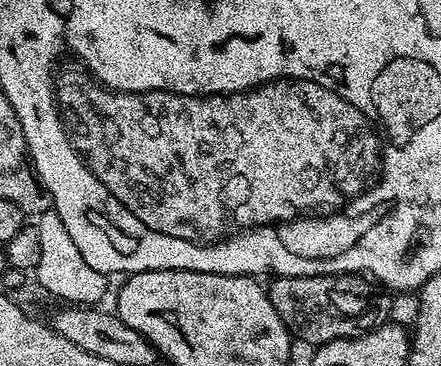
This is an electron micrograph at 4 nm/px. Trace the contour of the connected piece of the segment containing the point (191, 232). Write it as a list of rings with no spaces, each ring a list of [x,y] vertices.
[[[60,69],[55,83],[55,101],[59,104],[63,124],[75,146],[76,154],[86,162],[93,176],[97,176],[97,180],[101,180],[101,184],[105,184],[105,188],[109,188],[109,192],[117,196],[117,200],[121,200],[121,204],[127,206],[129,212],[137,216],[137,220],[141,220],[150,230],[162,234],[206,244],[219,241],[232,229],[230,226],[234,222],[240,222],[238,225],[243,228],[269,226],[280,220],[290,219],[291,210],[319,212],[322,211],[319,210],[322,206],[339,208],[342,207],[339,206],[342,202],[350,203],[364,193],[368,185],[367,169],[370,166],[378,167],[381,162],[381,138],[372,119],[353,104],[349,104],[335,90],[325,88],[316,82],[306,82],[304,78],[276,78],[274,82],[265,82],[261,86],[222,94],[174,94],[168,90],[146,90],[144,94],[120,94],[119,91],[108,90],[103,83],[95,81],[86,69],[78,69]]]

